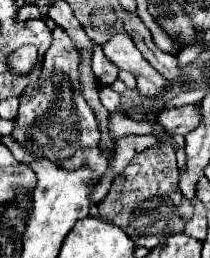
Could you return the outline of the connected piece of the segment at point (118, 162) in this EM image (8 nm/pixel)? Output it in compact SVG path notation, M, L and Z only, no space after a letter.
M130 134L121 137L117 140L117 150L111 161L108 162L107 171L101 178L101 183L93 192L93 203L99 204L109 192L111 183L115 176L120 175L136 152L141 152L144 149L153 145L158 145L159 140L154 135L135 135Z

